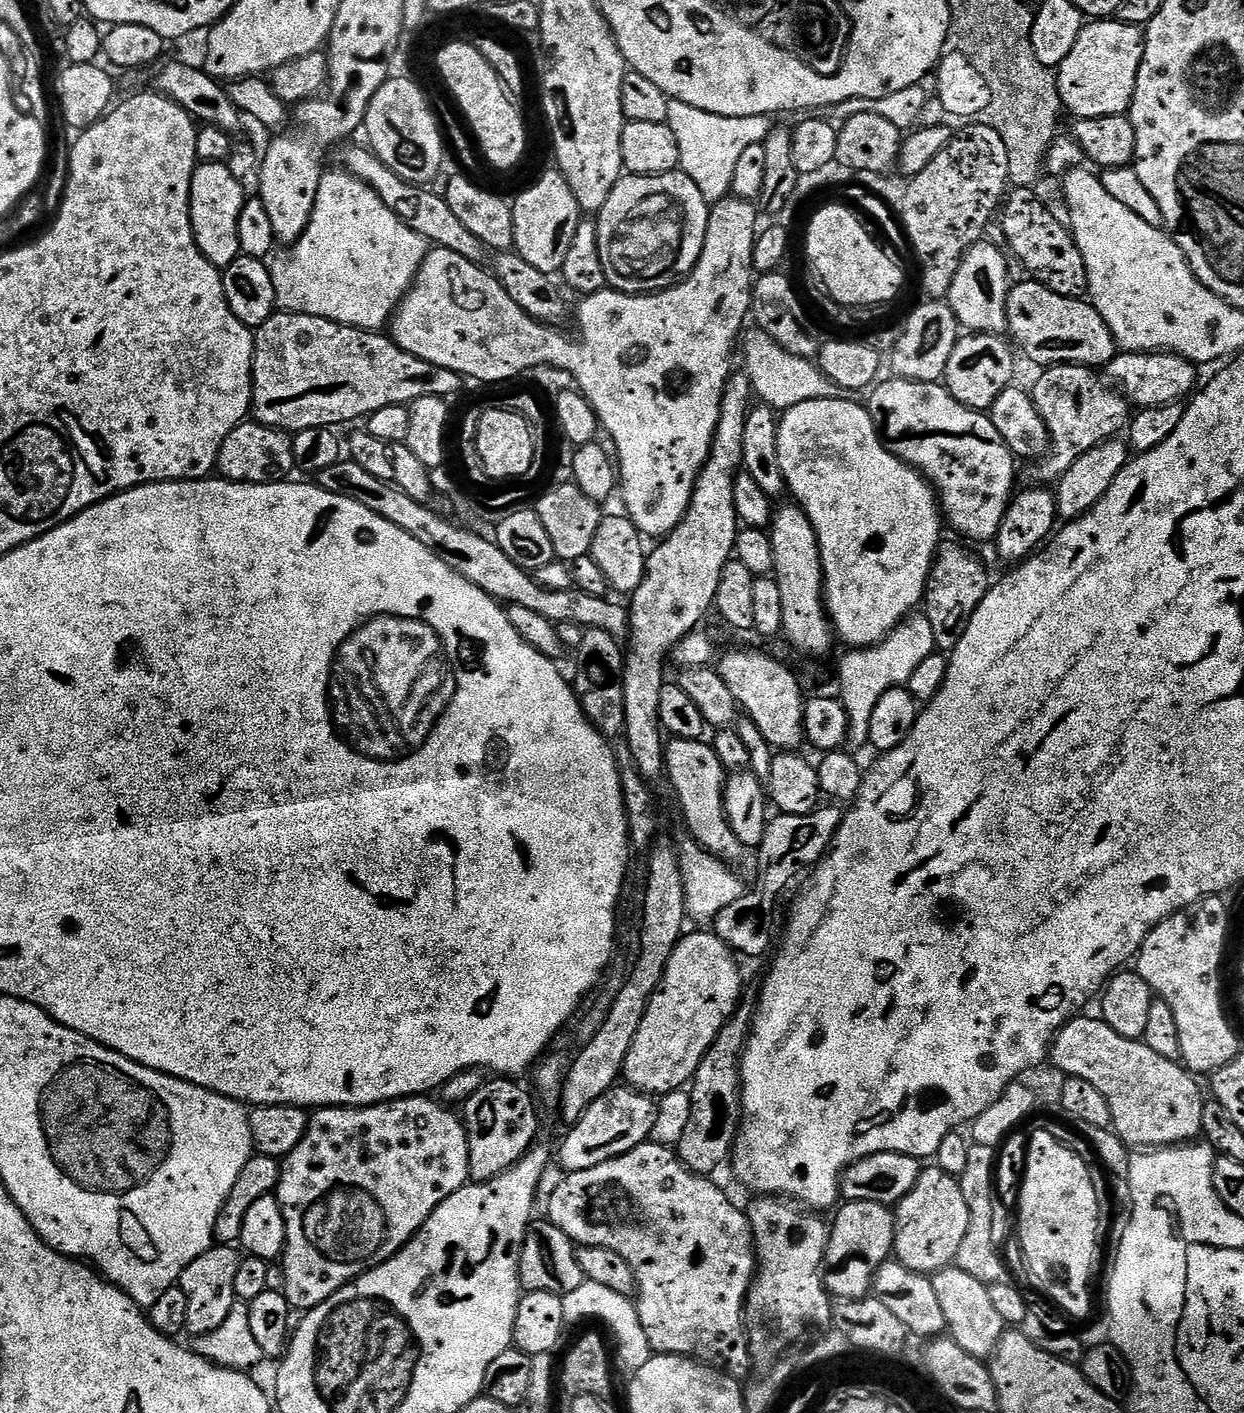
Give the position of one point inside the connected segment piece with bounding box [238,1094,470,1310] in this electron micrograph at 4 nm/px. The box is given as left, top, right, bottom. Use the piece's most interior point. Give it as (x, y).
(354, 1192)

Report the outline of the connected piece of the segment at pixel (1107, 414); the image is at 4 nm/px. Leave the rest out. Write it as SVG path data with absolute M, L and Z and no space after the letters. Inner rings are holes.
M1057 364L1044 372L1030 388L1038 414L1046 424L1051 440L1047 455L1035 461L1036 476L1041 485L1052 486L1086 450L1102 442L1119 437L1127 429L1130 419L1128 400L1099 371L1082 364ZM1129 410L1129 412L1128 412Z

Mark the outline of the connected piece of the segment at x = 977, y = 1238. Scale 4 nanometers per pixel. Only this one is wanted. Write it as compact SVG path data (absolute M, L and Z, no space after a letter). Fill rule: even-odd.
M973 1143L966 1170L962 1170L958 1178L962 1198L966 1198L966 1210L970 1210L970 1226L966 1226L966 1238L962 1238L962 1246L958 1246L954 1264L986 1285L1007 1284L1010 1280L1008 1268L996 1249L996 1154L996 1148Z

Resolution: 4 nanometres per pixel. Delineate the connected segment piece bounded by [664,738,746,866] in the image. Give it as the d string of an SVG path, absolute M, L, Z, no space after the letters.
M704 740L667 741L664 749L666 765L666 780L672 783L676 791L676 800L684 811L684 820L688 823L688 836L696 841L701 848L712 853L718 859L736 866L736 863L746 855L744 843L730 830L730 822L726 818L724 809L724 781L726 770L712 749L711 743Z

